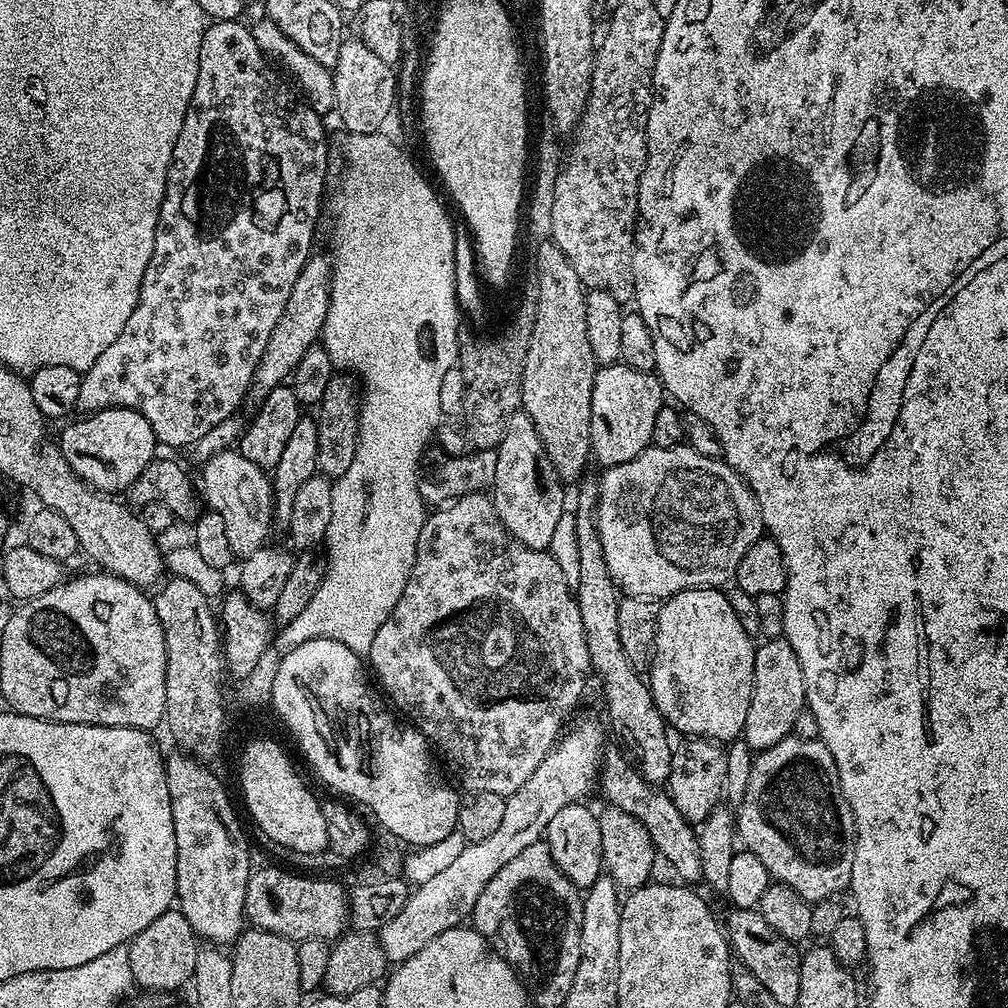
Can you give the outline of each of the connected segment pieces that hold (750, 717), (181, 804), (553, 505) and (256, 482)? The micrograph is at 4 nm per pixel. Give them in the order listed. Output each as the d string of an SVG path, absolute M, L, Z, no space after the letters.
M768 638L763 643L756 648L750 706L742 733L742 739L756 754L765 752L785 736L793 735L794 718L806 708L804 679L794 650L783 638Z
M180 750L164 762L176 839L176 900L201 941L228 946L239 940L246 928L246 886L254 863L248 857L248 840L236 821L228 792L208 768Z
M522 410L508 417L503 436L496 447L496 457L498 466L494 466L490 495L502 526L519 544L539 552L551 549L554 526L558 526L558 518L562 518L566 510L565 485L544 453L532 420Z
M232 448L216 452L201 468L200 492L203 501L211 511L220 513L233 555L245 558L263 547L268 530L274 522L275 500L269 475Z

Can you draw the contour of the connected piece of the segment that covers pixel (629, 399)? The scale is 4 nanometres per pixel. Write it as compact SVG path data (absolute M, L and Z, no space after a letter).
M623 362L601 367L594 378L590 402L591 455L600 466L630 462L652 444L654 417L666 400L666 392L655 375L639 372Z

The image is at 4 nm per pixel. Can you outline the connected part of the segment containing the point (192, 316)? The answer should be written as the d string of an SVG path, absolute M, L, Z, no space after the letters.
M239 19L217 20L205 27L202 46L200 47L200 57L198 58L198 82L194 82L194 94L190 98L190 106L186 110L186 118L182 122L182 130L178 134L178 142L172 151L172 161L168 167L166 194L160 207L160 217L158 218L156 237L154 238L154 254L150 254L150 262L146 266L146 274L142 278L140 301L134 306L134 314L130 314L130 319L126 321L126 326L122 326L122 334L118 334L118 338L114 338L114 342L110 342L110 346L106 346L106 350L102 350L102 354L98 354L98 362L94 362L94 366L90 366L88 371L80 377L80 389L78 390L76 407L81 413L91 414L101 412L103 408L132 408L150 421L157 441L161 445L169 444L172 448L184 448L187 444L188 447L195 446L202 438L202 434L210 434L210 430L214 430L214 426L218 422L222 422L227 416L233 415L237 411L236 407L243 402L244 396L246 400L246 397L249 395L252 381L256 374L256 367L266 350L266 342L270 342L270 330L274 330L278 318L282 318L282 310L286 310L286 298L290 298L290 290L294 290L294 282L298 278L302 266L313 253L312 239L316 236L316 219L320 216L320 195L324 192L324 179L328 176L328 140L324 137L324 124L320 121L323 120L321 113L315 112L303 99L300 99L301 101L296 100L295 94L276 77L275 70L271 68L273 65L270 63L269 57L265 56L264 52L254 42L251 29L246 26L243 28L240 24L242 23Z

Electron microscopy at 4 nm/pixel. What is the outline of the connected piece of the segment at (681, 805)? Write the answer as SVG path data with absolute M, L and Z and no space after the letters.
M684 738L681 741L672 749L666 791L674 806L678 806L678 814L682 814L689 824L699 826L721 803L726 774L725 749L715 740Z

